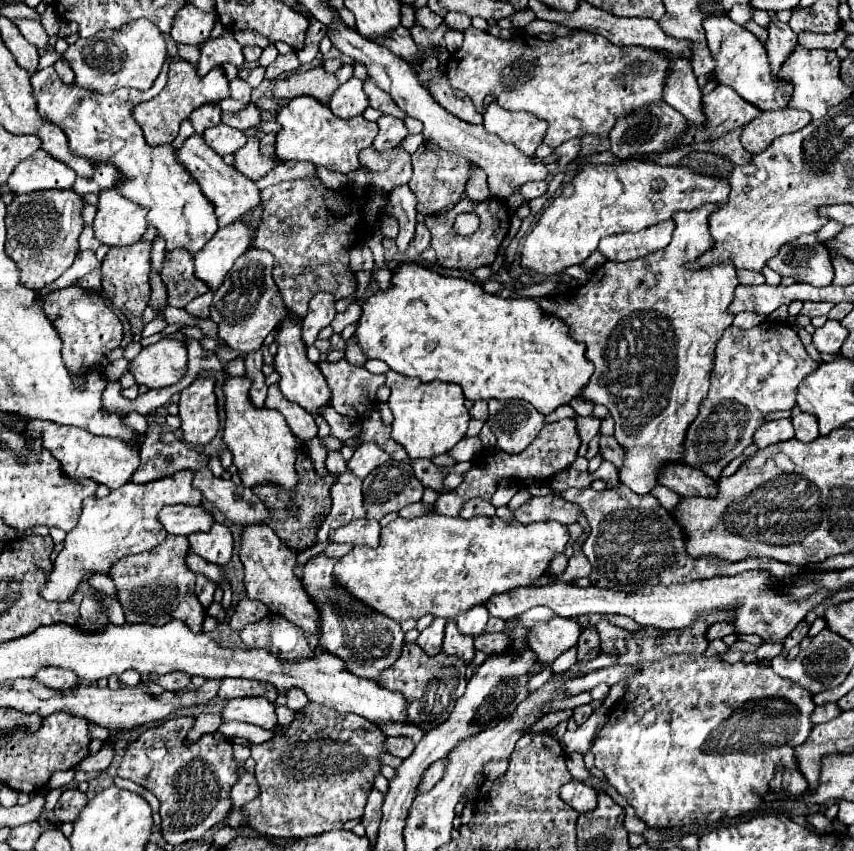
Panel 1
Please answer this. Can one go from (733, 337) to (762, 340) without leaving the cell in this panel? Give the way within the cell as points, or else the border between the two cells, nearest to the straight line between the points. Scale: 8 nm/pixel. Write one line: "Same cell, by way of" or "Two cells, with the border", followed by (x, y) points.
Same cell, by way of (747, 334)

